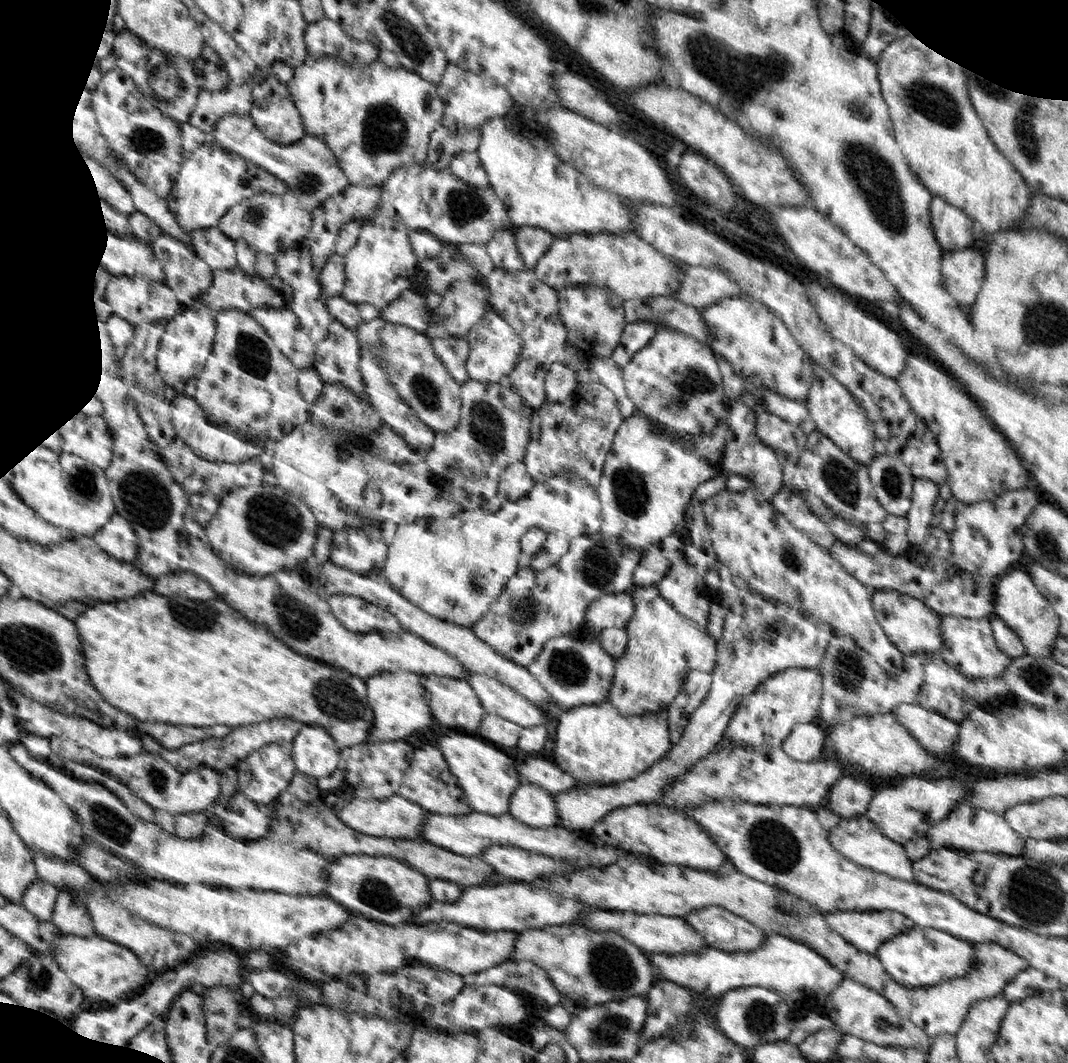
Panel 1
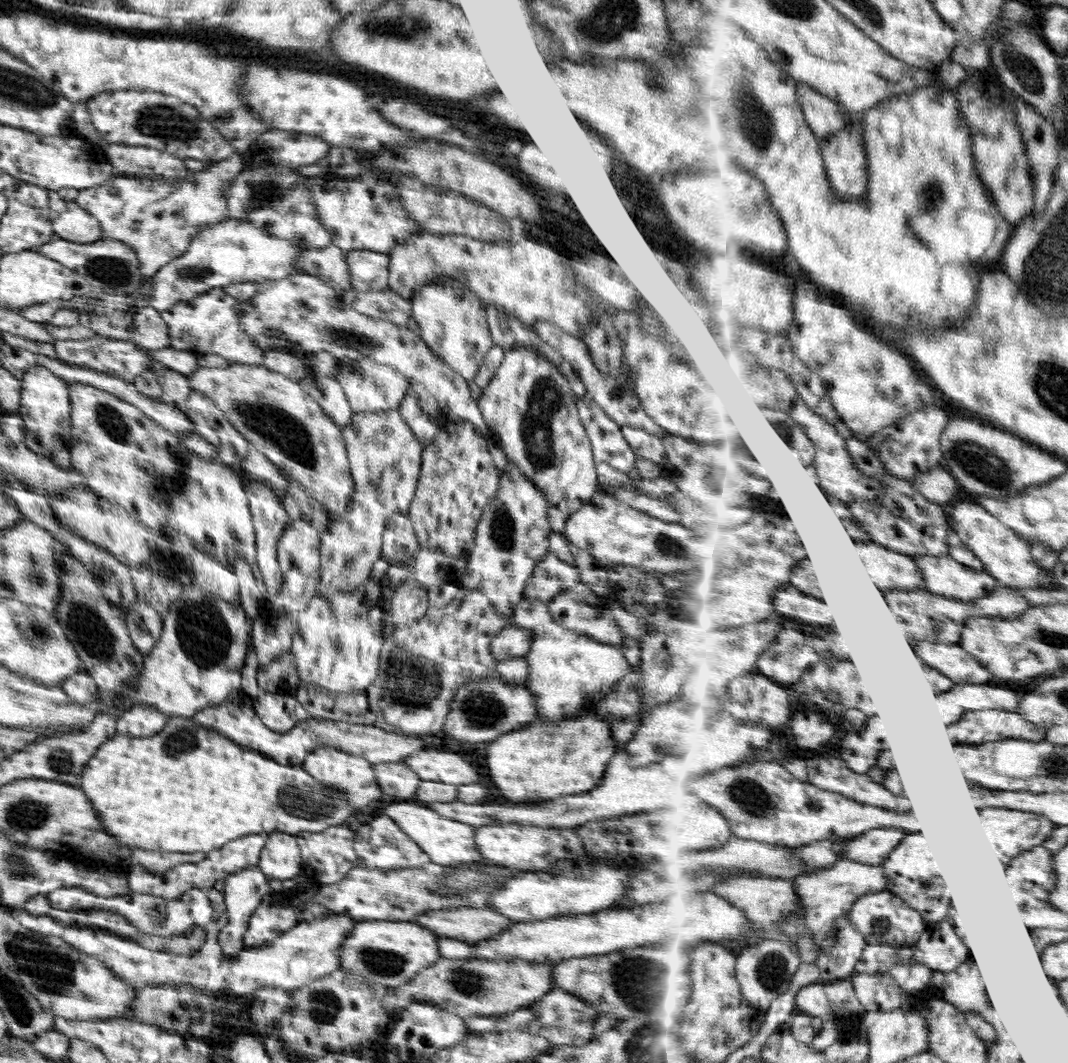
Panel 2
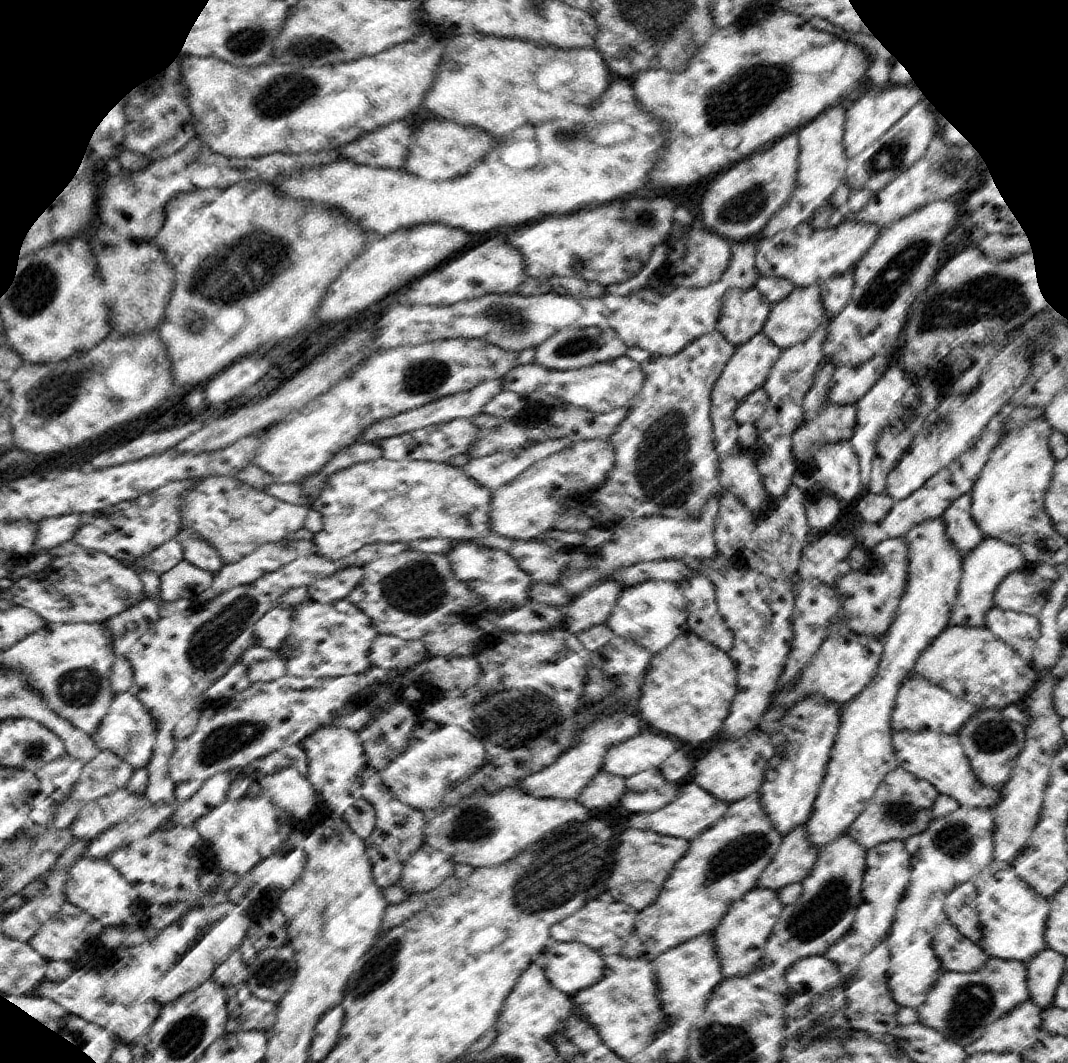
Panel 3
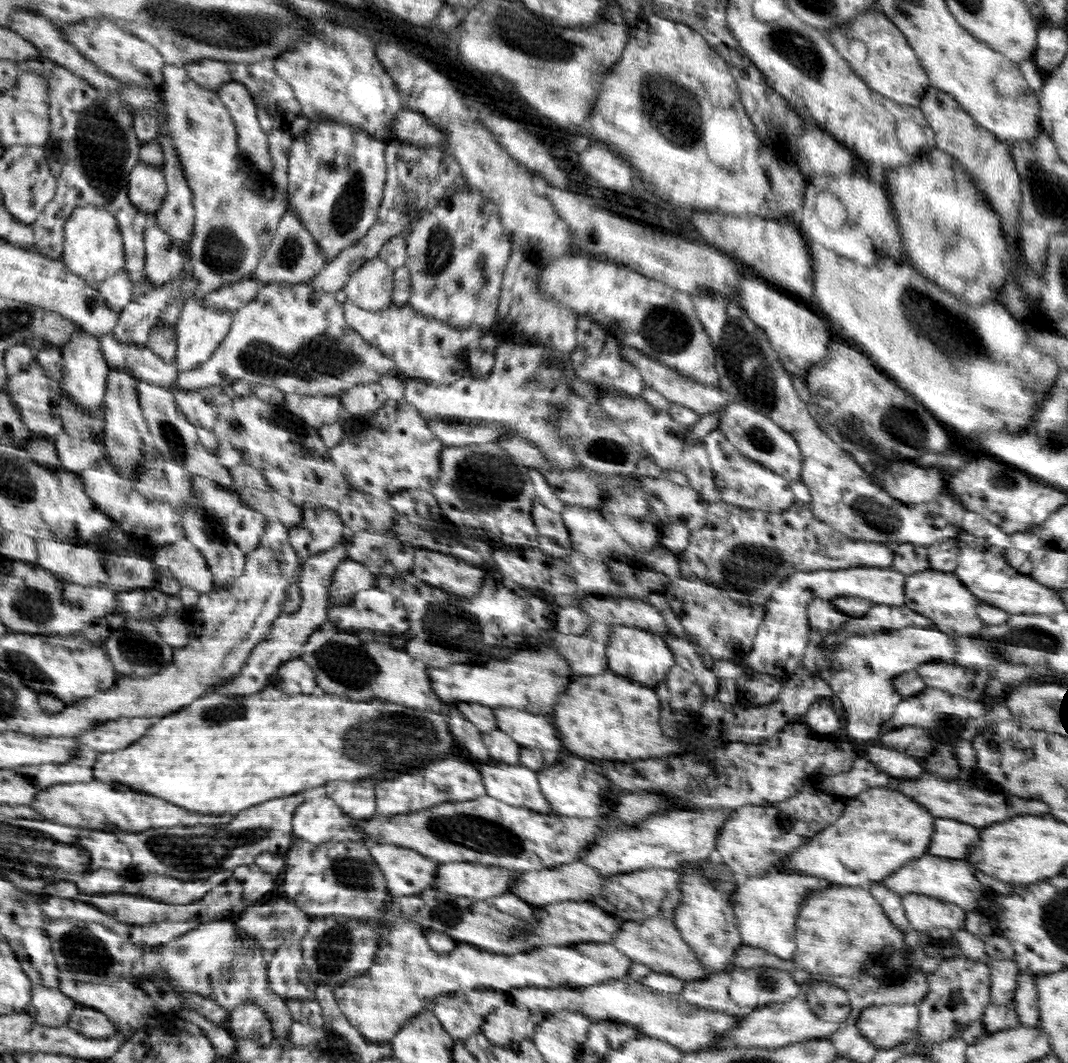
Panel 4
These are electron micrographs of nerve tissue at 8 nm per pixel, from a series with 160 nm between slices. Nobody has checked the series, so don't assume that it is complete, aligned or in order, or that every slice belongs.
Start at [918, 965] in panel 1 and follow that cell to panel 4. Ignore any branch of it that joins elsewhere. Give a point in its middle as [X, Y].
[1028, 849]

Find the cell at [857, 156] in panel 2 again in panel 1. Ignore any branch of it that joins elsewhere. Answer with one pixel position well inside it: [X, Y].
[963, 271]

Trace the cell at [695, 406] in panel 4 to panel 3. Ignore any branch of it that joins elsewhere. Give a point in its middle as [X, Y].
[467, 403]

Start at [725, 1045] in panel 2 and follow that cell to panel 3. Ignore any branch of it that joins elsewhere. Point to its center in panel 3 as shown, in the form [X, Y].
[940, 758]

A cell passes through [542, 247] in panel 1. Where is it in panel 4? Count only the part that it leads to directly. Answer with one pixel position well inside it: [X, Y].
[372, 286]

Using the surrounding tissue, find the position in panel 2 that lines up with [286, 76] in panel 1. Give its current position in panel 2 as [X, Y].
[72, 196]

